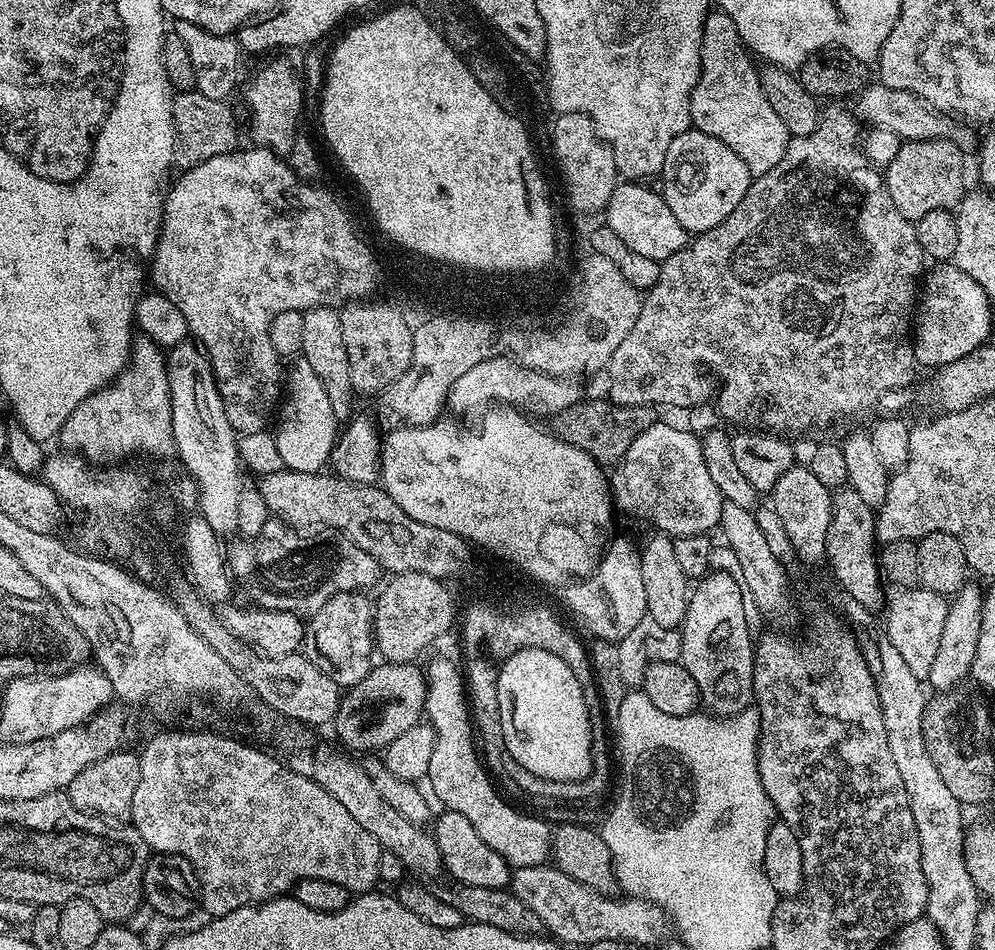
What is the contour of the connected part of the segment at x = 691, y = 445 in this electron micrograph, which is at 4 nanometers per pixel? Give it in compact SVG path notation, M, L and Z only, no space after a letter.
M657 422L634 438L614 470L610 491L615 507L628 516L649 520L657 533L673 538L702 536L719 525L726 501L706 471L706 458L702 458L697 433Z

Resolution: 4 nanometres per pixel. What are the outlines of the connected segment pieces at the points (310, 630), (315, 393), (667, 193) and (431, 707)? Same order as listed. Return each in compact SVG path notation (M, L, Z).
M364 592L334 594L334 598L307 621L302 651L341 689L347 690L362 682L374 667L373 605L373 597Z
M300 358L293 364L296 365L288 372L288 384L286 380L286 391L278 408L276 428L274 424L280 463L290 472L319 472L329 463L332 448L336 445L338 421L334 406L330 406L326 386L322 386L322 378L314 374L310 362Z
M691 127L678 134L678 138L670 142L670 150L666 150L662 195L674 218L682 222L689 234L699 234L734 214L734 206L746 198L746 190L750 190L753 179L746 162L742 162L726 142L718 142L718 138L710 138L710 134L702 134Z
M436 656L426 668L426 691L424 693L424 713L427 723L431 724L434 734L434 750L430 754L430 770L426 777L426 784L432 787L431 795L444 803L443 807L449 812L463 814L470 821L470 826L478 830L478 838L494 850L494 854L500 854L508 867L515 870L518 868L530 868L532 866L547 865L552 854L553 825L539 820L536 816L527 816L519 812L512 804L507 804L498 793L492 789L492 780L488 777L486 769L480 765L476 757L476 744L472 741L474 731L473 717L470 715L469 701L466 699L466 681L461 669L456 669L456 664L448 656Z

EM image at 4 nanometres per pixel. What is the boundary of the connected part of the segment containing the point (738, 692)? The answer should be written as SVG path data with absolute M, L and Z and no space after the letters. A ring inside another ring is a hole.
M709 571L691 589L684 623L678 629L679 663L690 670L690 678L698 684L701 705L720 718L749 711L754 700L754 635L748 629L744 600L746 604L745 589L737 577L726 572Z

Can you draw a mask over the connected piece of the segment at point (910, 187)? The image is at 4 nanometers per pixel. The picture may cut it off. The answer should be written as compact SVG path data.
M941 138L901 143L898 154L894 154L882 172L890 198L898 206L898 214L917 222L932 210L955 209L964 199L964 156L952 142Z

